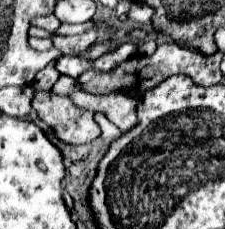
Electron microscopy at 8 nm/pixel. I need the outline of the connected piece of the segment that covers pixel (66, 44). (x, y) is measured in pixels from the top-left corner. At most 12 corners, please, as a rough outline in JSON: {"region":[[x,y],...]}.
{"region":[[97,32],[51,36],[63,54],[77,56],[97,40]]}

